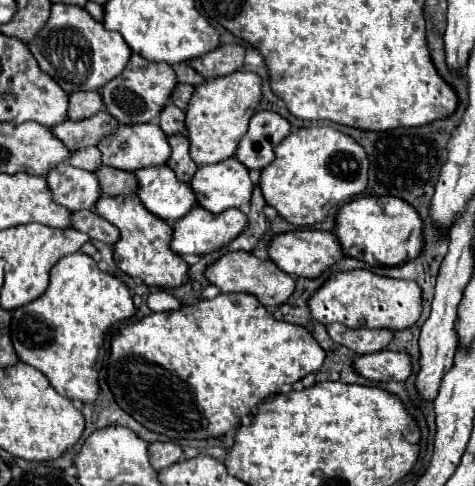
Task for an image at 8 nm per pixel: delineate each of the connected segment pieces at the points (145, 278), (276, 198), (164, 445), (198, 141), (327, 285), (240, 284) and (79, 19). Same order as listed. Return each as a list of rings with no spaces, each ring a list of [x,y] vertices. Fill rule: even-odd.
[[[100,196],[94,212],[120,230],[120,238],[114,244],[114,262],[124,274],[156,288],[178,288],[188,280],[188,264],[168,246],[172,228],[142,208],[134,196]]]
[[[310,126],[290,132],[274,146],[274,160],[260,172],[260,190],[266,200],[286,222],[294,226],[312,226],[322,222],[328,212],[366,188],[368,158],[350,136],[330,126]]]
[[[152,442],[150,444],[150,464],[156,470],[162,470],[184,458],[184,452],[174,442]]]
[[[238,70],[234,74],[212,78],[202,82],[200,86],[194,86],[184,126],[186,138],[190,142],[190,158],[198,166],[222,162],[234,156],[234,146],[238,144],[238,138],[242,138],[242,134],[246,132],[246,122],[258,110],[258,102],[262,96],[260,82],[262,80],[254,72]]]
[[[348,270],[334,272],[330,278],[310,296],[308,308],[314,320],[322,324],[344,324],[348,328],[388,328],[388,330],[404,330],[412,326],[422,312],[420,286],[408,280],[382,278],[368,270]]]
[[[226,252],[214,264],[204,270],[204,276],[210,284],[218,286],[220,292],[246,292],[254,294],[262,306],[280,306],[294,292],[294,278],[278,270],[272,260],[260,260],[250,252]]]
[[[62,2],[52,4],[50,18],[44,24],[44,30],[40,30],[36,38],[26,46],[36,58],[38,68],[54,78],[68,94],[78,90],[90,92],[102,88],[106,82],[110,82],[110,78],[118,76],[118,72],[124,70],[130,58],[130,48],[118,32],[108,32],[102,22],[90,18],[84,8]]]

